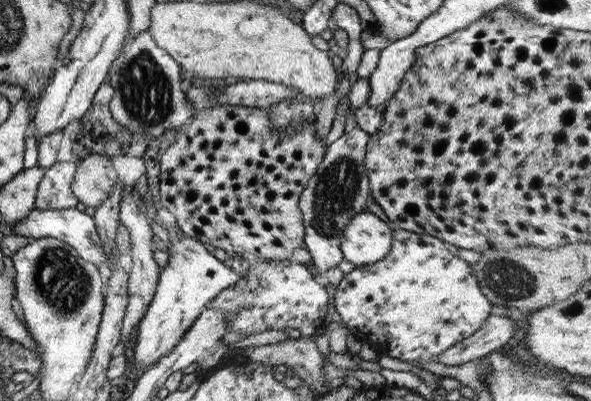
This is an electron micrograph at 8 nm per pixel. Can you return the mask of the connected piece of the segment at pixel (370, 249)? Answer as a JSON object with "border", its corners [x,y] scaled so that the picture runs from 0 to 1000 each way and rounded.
{"border":[[[621,526],[597,536],[579,579],[574,618],[580,646],[599,663],[641,651],[660,626],[663,576]]]}

